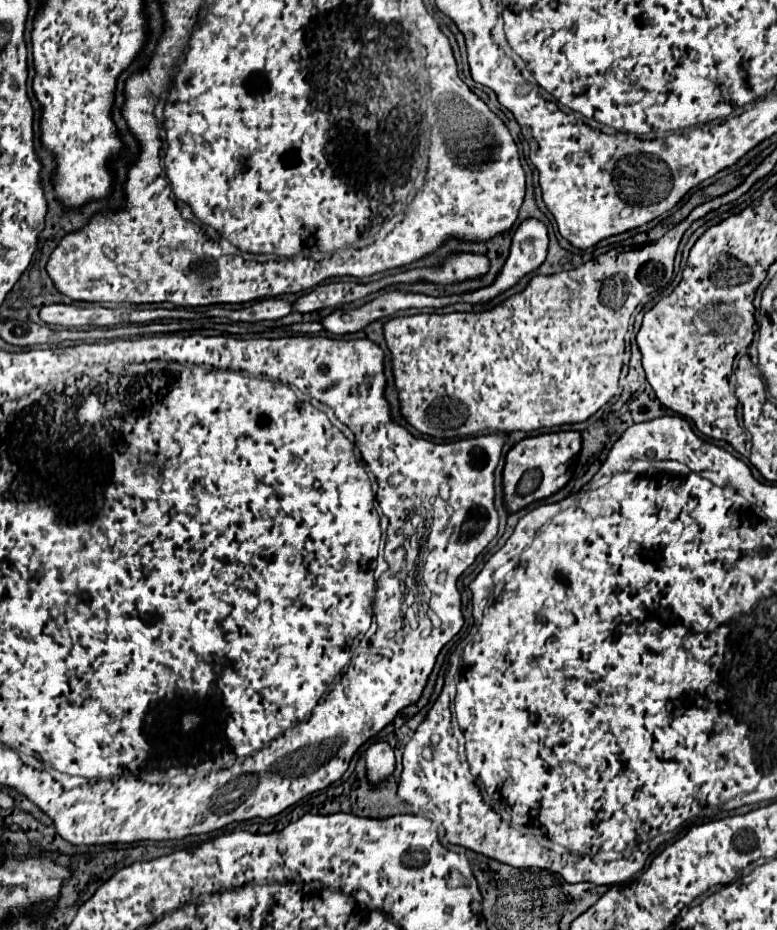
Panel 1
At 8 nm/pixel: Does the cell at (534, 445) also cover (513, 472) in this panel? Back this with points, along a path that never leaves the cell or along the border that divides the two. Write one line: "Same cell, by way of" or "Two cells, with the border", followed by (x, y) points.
Same cell, by way of (519, 449), (514, 466)

